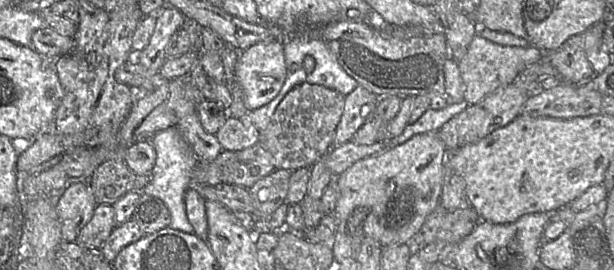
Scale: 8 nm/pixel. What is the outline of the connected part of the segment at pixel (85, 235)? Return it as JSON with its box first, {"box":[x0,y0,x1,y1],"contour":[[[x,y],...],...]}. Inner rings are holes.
{"box":[76,204,115,249],"contour":[[[99,204],[91,220],[79,233],[76,242],[86,248],[101,249],[115,227],[113,205]]]}

